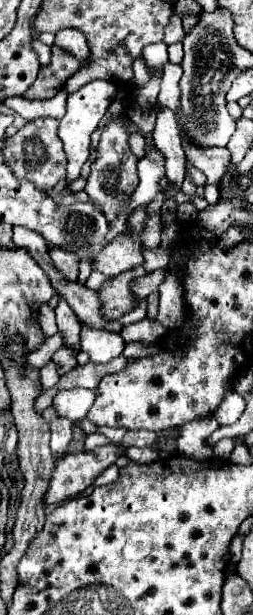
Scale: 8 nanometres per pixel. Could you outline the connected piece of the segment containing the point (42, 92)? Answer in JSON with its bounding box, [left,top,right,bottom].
[22,46,92,100]

